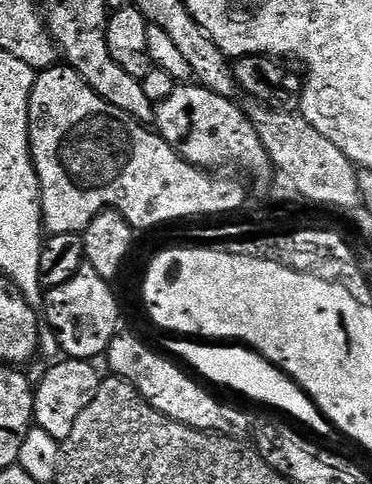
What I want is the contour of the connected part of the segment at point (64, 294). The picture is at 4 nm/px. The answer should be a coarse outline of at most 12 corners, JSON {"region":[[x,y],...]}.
{"region":[[81,266],[43,295],[43,323],[71,359],[119,334],[110,280]]}

